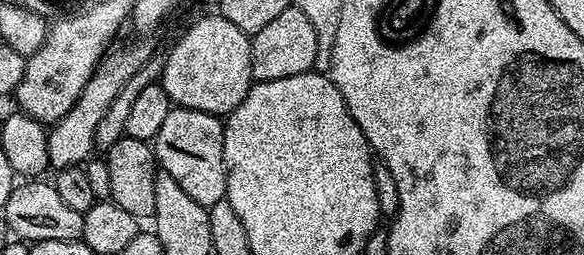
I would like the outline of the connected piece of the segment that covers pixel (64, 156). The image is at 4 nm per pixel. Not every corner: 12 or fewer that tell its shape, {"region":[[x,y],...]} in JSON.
{"region":[[137,40],[101,59],[79,100],[48,127],[54,171],[94,153],[99,120],[155,53]]}

